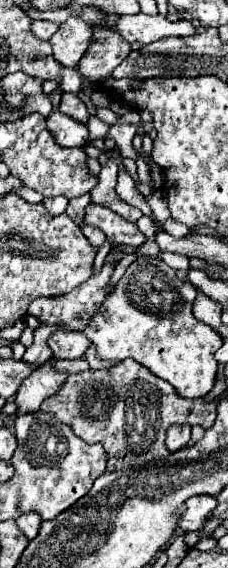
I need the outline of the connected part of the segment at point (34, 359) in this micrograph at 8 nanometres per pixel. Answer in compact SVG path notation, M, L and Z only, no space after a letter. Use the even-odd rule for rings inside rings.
M40 323L38 329L34 331L34 343L24 353L24 361L42 365L48 359L52 359L52 349L48 347L48 337L52 333L56 333L56 325L44 325L44 323Z

